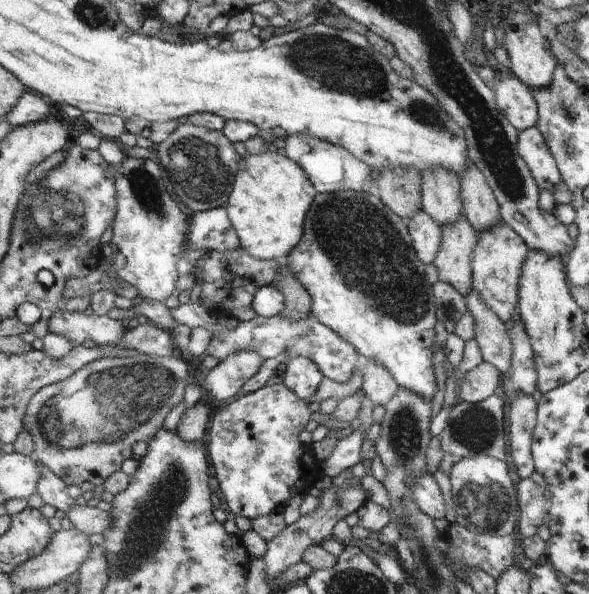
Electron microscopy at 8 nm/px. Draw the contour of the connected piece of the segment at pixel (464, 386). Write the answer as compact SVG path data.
M483 361L467 372L458 389L458 399L470 403L482 403L495 395L502 384L502 373L495 365Z

